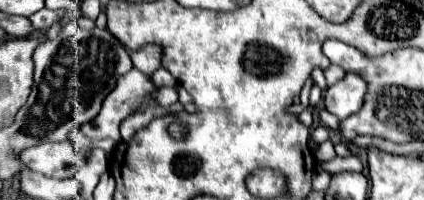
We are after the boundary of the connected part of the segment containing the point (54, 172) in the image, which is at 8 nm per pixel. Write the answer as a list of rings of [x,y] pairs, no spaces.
[[[71,141],[63,143],[43,143],[33,149],[27,149],[21,153],[21,161],[47,177],[55,179],[67,179],[77,173],[77,169],[85,163],[83,155],[79,155]]]

